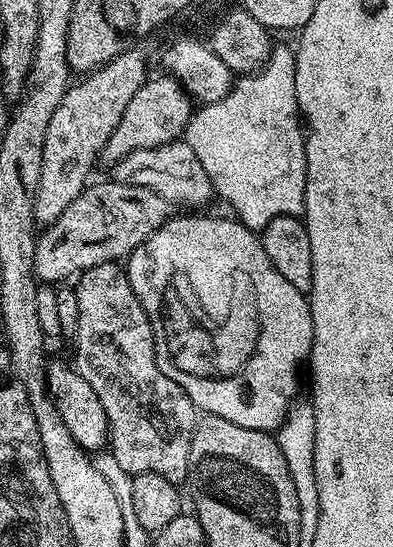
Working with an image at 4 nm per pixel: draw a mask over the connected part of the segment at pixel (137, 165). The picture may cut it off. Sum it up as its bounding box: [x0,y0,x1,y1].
[113,139,213,210]

